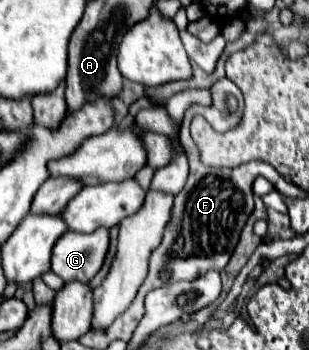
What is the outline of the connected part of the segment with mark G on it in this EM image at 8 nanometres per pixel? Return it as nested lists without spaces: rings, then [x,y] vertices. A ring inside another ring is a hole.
[[[100,227],[90,235],[66,231],[54,245],[52,271],[66,283],[88,283],[104,265],[110,247],[110,229]]]

